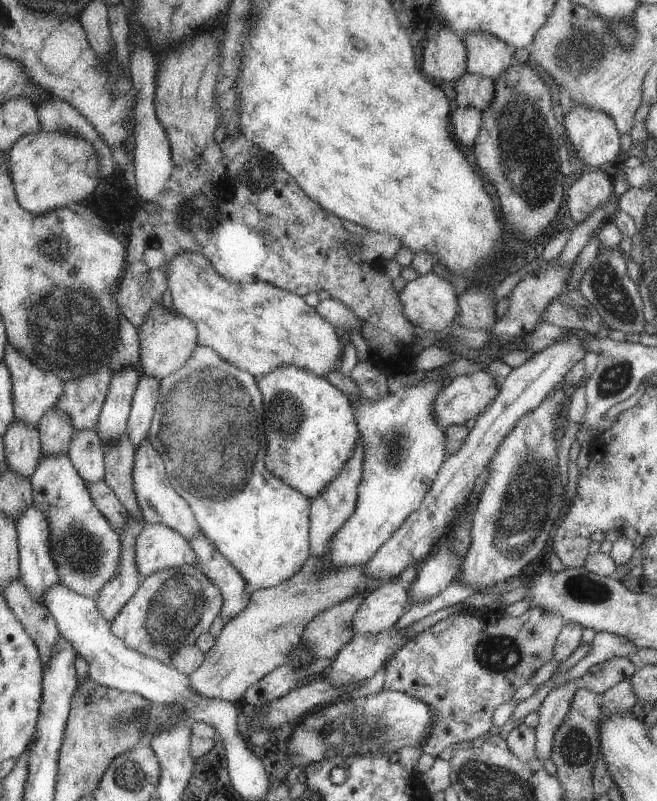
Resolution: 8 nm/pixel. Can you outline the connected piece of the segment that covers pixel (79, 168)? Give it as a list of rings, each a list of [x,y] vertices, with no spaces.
[[[43,130],[22,136],[8,153],[7,160],[19,202],[36,215],[87,200],[102,179],[95,145],[75,133]]]

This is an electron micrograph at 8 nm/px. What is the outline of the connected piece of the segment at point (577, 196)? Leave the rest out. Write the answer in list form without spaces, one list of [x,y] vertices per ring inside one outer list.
[[[586,170],[567,190],[565,206],[570,218],[578,223],[590,212],[603,207],[603,202],[611,196],[611,182],[599,170]]]

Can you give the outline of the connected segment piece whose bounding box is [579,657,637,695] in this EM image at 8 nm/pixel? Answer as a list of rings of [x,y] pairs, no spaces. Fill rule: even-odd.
[[[611,657],[606,661],[590,666],[580,676],[581,686],[591,692],[602,694],[614,684],[629,679],[637,670],[629,659],[625,657]]]

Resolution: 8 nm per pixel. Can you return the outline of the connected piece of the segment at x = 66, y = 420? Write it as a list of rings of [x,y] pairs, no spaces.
[[[58,407],[50,408],[37,427],[41,433],[43,457],[68,454],[76,435],[75,425],[69,415]]]

